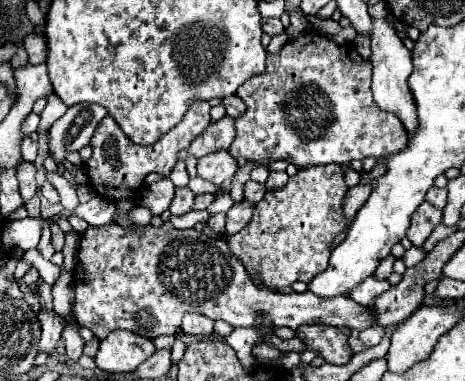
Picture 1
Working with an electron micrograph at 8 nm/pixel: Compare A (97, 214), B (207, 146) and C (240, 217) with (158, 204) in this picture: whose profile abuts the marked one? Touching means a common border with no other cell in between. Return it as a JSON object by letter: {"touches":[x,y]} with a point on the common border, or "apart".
{"A":"apart","B":"apart","C":"apart"}

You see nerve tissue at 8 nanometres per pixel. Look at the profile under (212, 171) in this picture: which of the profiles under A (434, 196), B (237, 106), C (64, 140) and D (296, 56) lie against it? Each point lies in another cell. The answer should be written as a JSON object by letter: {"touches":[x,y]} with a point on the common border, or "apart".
{"A":"apart","B":"apart","C":"apart","D":{"touches":[233,158]}}

